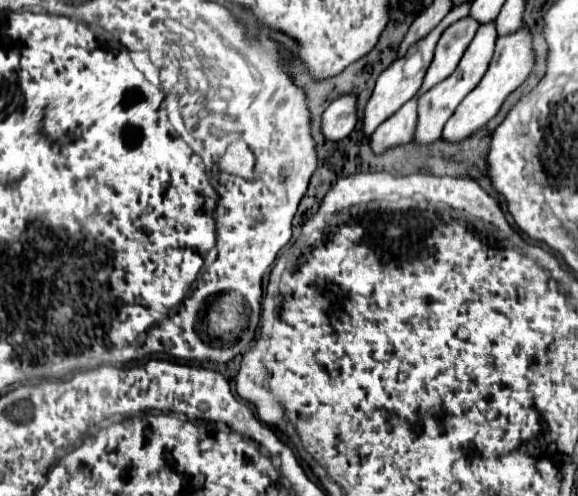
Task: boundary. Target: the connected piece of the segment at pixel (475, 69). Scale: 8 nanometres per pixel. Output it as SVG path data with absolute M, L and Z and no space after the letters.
M494 22L480 26L478 32L476 32L476 36L474 36L474 40L468 46L468 50L464 52L464 56L462 56L456 72L450 78L446 78L444 82L436 84L430 92L426 92L424 96L418 98L418 122L416 122L416 132L414 132L414 140L412 140L414 144L418 144L418 146L430 146L432 142L436 142L440 138L442 128L444 128L446 120L454 114L456 106L482 80L482 76L484 76L484 72L486 72L486 68L490 64L490 58L494 54L494 46L496 46L496 28L494 28Z

